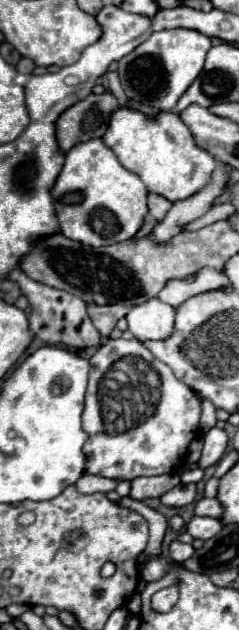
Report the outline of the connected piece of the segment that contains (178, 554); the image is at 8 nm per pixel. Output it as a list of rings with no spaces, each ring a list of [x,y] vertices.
[[[174,541],[170,545],[170,557],[176,561],[176,563],[184,563],[186,559],[190,559],[194,553],[194,547],[188,545],[188,543],[182,543],[182,541]]]

